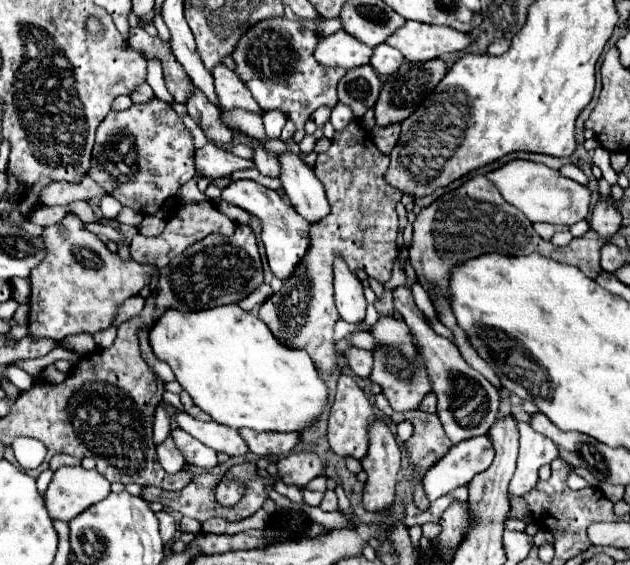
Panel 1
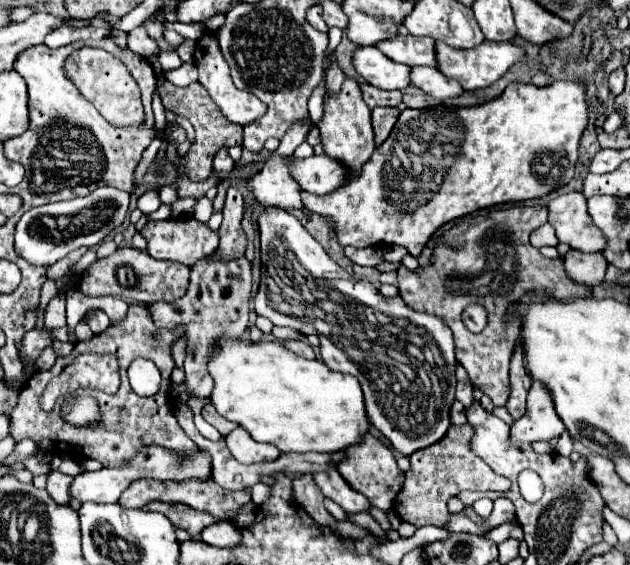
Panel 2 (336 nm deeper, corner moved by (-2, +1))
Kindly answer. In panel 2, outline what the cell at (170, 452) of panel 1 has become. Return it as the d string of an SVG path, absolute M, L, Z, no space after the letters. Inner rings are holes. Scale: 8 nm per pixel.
M245 257L235 261L209 261L201 259L191 267L191 285L187 293L173 303L153 303L149 311L157 327L175 329L185 323L187 337L187 357L185 357L185 385L189 397L205 399L211 395L213 379L207 373L205 361L209 349L219 341L221 335L241 337L249 325L249 299L251 299L251 265Z

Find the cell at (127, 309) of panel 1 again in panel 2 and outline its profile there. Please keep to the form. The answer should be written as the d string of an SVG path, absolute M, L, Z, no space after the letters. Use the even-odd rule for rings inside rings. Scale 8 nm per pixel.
M97 311L97 313L89 319L89 327L91 327L93 333L105 331L109 325L111 325L111 321L109 321L109 317L107 317L103 311Z

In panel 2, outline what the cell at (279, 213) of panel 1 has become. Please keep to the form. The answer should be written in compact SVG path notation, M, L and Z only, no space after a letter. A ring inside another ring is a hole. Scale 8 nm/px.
M265 207L259 213L257 223L263 263L261 285L255 295L257 315L267 317L273 325L297 329L303 335L317 335L321 341L323 363L333 371L349 373L359 379L369 421L393 443L399 453L411 455L437 443L451 425L449 407L455 399L455 345L451 329L445 327L445 323L435 315L409 309L401 297L383 297L379 289L367 279L351 277L327 255L321 243L299 223L299 219L285 209ZM377 315L401 319L401 327L381 327ZM407 343L415 343L419 347L419 355L407 355Z

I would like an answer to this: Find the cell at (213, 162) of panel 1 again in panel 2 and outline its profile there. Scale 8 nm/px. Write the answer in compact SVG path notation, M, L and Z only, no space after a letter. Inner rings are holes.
M269 159L257 175L247 179L245 187L255 195L255 201L259 205L275 205L285 211L289 209L301 209L301 187L297 181L289 175L289 161L291 159Z

